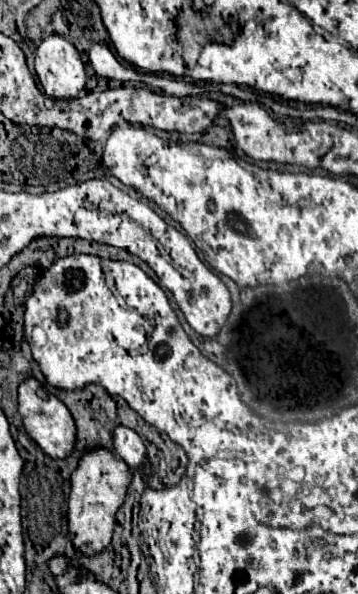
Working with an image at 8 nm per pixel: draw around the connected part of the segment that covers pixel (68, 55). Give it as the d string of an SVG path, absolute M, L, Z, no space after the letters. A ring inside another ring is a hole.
M45 37L35 53L35 71L45 89L53 99L77 97L85 87L85 67L77 49L63 37ZM61 39L61 47L53 43Z

